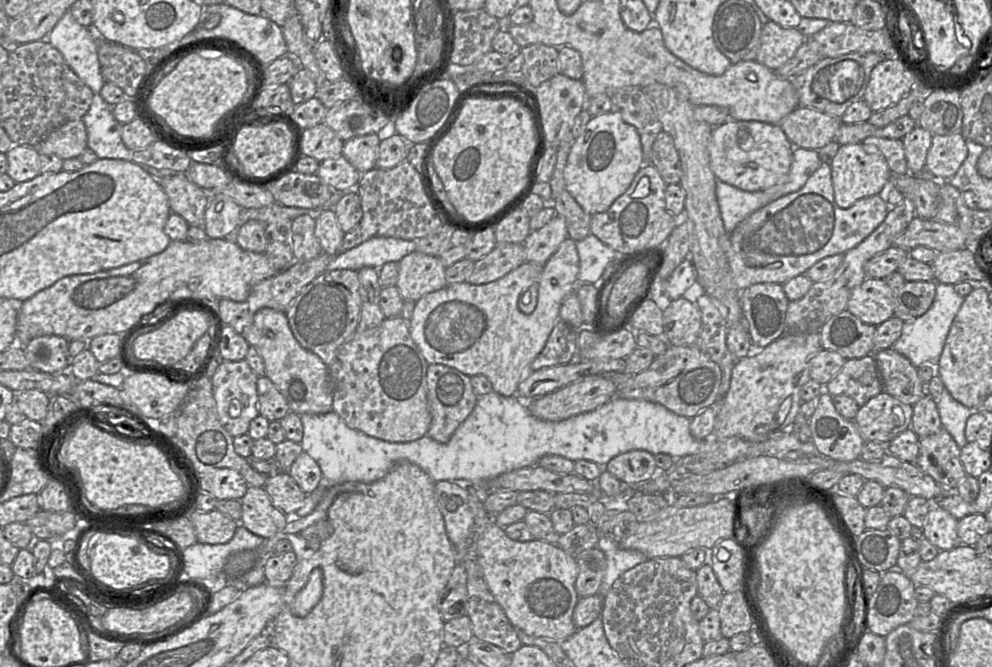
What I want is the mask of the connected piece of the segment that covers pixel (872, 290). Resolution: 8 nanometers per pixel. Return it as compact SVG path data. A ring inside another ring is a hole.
M866 277L851 292L846 310L865 324L879 326L894 316L895 291L884 279Z

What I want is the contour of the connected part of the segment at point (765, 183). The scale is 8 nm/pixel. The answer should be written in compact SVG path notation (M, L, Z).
M728 119L710 134L710 168L715 177L744 191L767 189L790 169L794 146L779 124Z

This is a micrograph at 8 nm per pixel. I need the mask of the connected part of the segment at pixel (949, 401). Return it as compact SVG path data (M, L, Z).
M944 390L941 399L936 404L942 427L949 432L961 449L968 443L965 437L966 422L975 410L955 400L947 390Z

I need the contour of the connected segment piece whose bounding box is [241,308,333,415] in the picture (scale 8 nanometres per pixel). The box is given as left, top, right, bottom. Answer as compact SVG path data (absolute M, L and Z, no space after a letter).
M262 308L251 326L241 334L255 347L265 365L265 375L285 397L290 411L298 415L325 414L332 411L333 392L329 367L316 354L303 348L294 337L285 312Z

